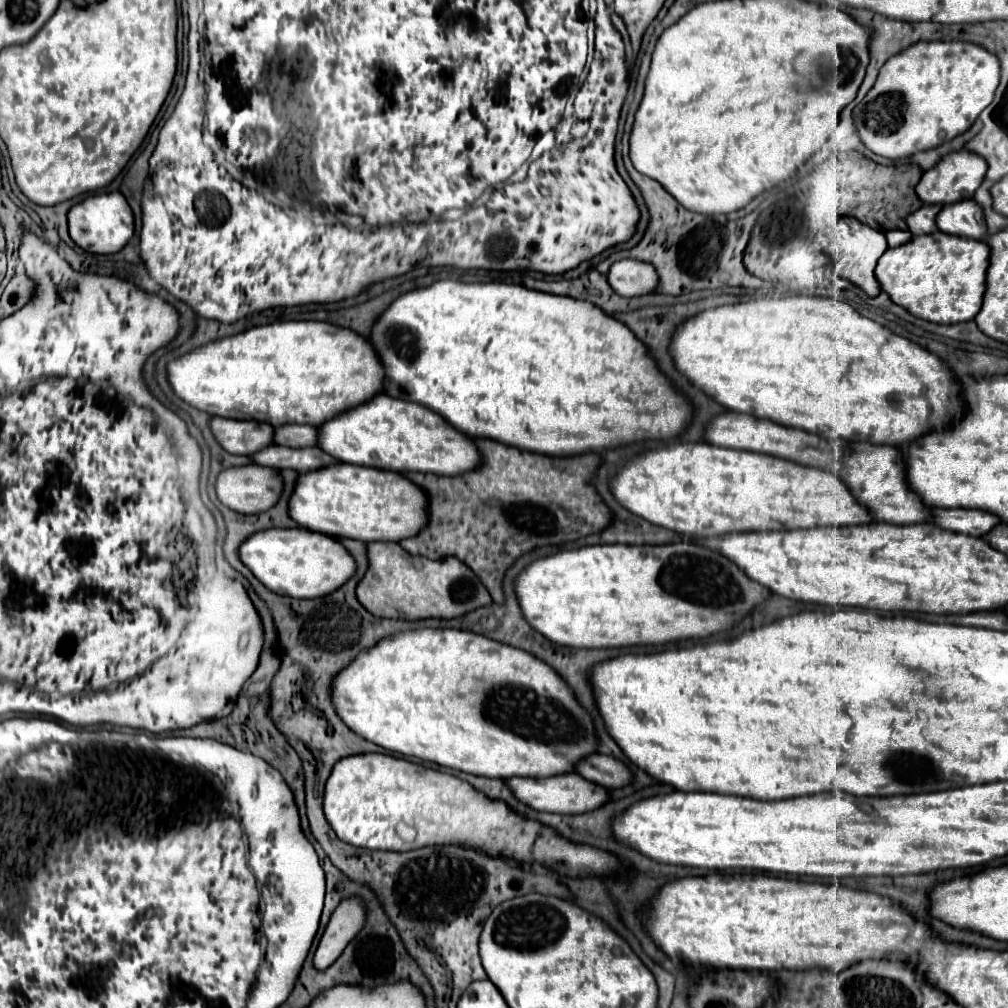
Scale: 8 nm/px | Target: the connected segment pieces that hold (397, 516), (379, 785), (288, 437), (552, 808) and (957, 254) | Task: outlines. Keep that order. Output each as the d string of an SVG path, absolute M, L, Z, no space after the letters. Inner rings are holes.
M348 463L300 473L288 501L288 515L300 527L358 541L400 541L412 537L426 525L424 509L426 495L400 473Z
M368 753L368 755L352 755L340 759L326 781L322 807L336 837L354 847L382 849L382 851L410 851L410 849L420 849L424 845L466 843L466 847L476 847L490 855L504 855L514 861L542 863L558 871L560 875L590 875L590 873L610 875L610 869L616 867L616 859L612 855L586 845L576 847L574 843L558 837L556 831L552 831L550 827L518 817L512 809L508 809L506 803L492 801L482 793L476 793L474 787L470 787L466 781L454 775L446 775L434 769L424 769L406 759L396 759L390 755ZM400 825L412 827L416 831L416 837L412 841L400 837L398 835Z
M280 425L274 429L274 443L286 445L286 447L312 447L316 443L316 427Z
M562 773L562 775L552 775L552 777L512 777L506 779L506 785L514 793L514 797L536 809L536 811L546 811L546 813L586 813L596 807L600 807L604 801L608 801L608 791L592 781L586 781L578 773Z
M936 231L932 235L912 237L908 243L888 249L876 267L876 279L890 299L904 307L914 317L932 323L962 323L976 317L982 307L986 287L988 245L966 237L946 235Z

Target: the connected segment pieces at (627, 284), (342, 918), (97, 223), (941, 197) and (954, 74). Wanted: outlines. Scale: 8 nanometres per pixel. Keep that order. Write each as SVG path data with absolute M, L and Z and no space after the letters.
M636 259L614 261L606 275L610 287L622 297L638 297L654 291L658 275L650 263Z
M346 899L338 905L334 911L320 945L314 953L314 967L318 971L328 969L338 955L344 951L348 941L354 939L354 935L362 929L364 923L364 905L358 899Z
M118 191L92 195L68 211L68 231L72 241L88 253L116 253L134 235L134 217L126 199Z
M956 151L950 155L944 155L932 169L924 171L920 183L916 185L916 193L924 203L958 203L962 199L972 199L974 191L980 187L984 173L986 173L986 161L976 155L976 153L968 153L968 151Z
M966 41L914 43L888 59L874 87L854 107L860 141L876 155L902 159L934 149L964 133L994 99L1000 81L998 59L980 45Z

